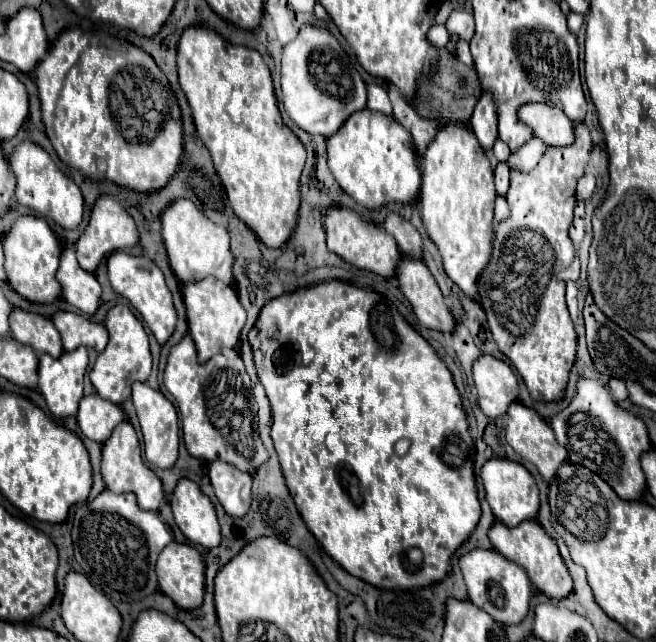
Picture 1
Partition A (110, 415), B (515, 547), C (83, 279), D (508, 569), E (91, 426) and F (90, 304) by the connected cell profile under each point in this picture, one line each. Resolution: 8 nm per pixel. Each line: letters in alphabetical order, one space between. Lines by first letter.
A E
B
C F
D

